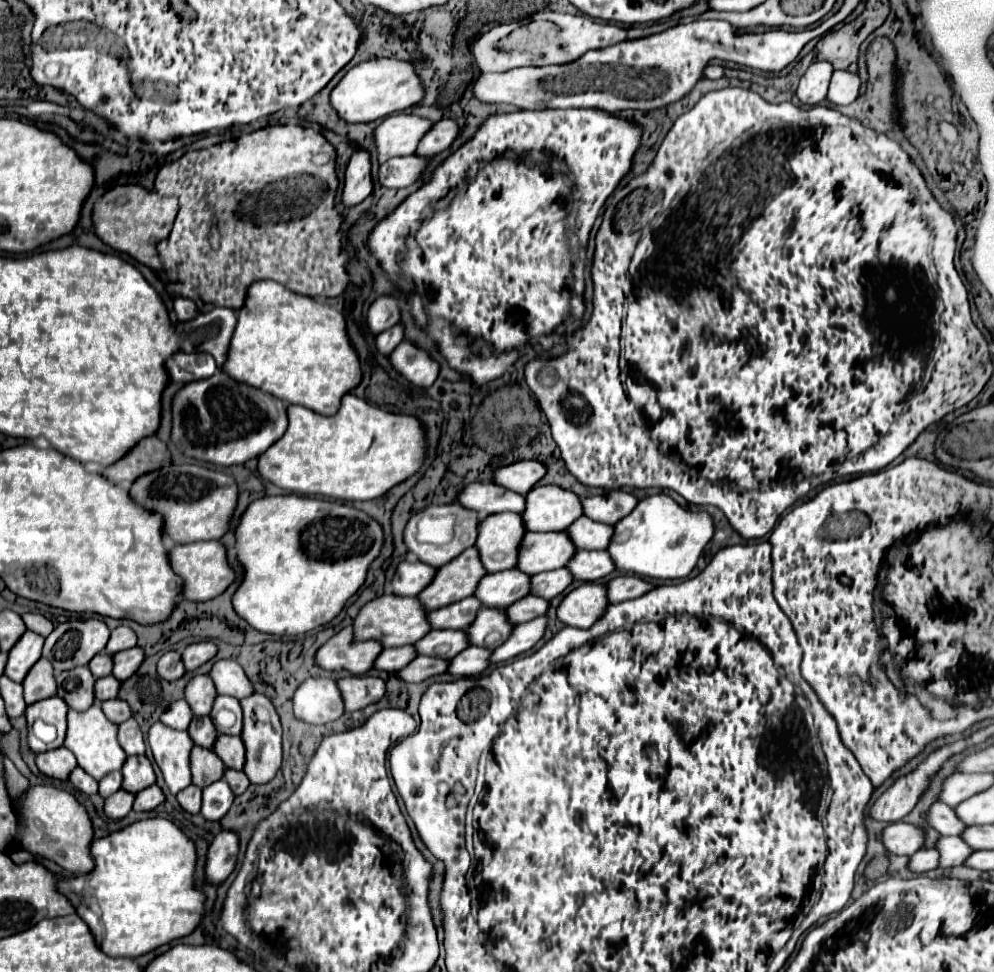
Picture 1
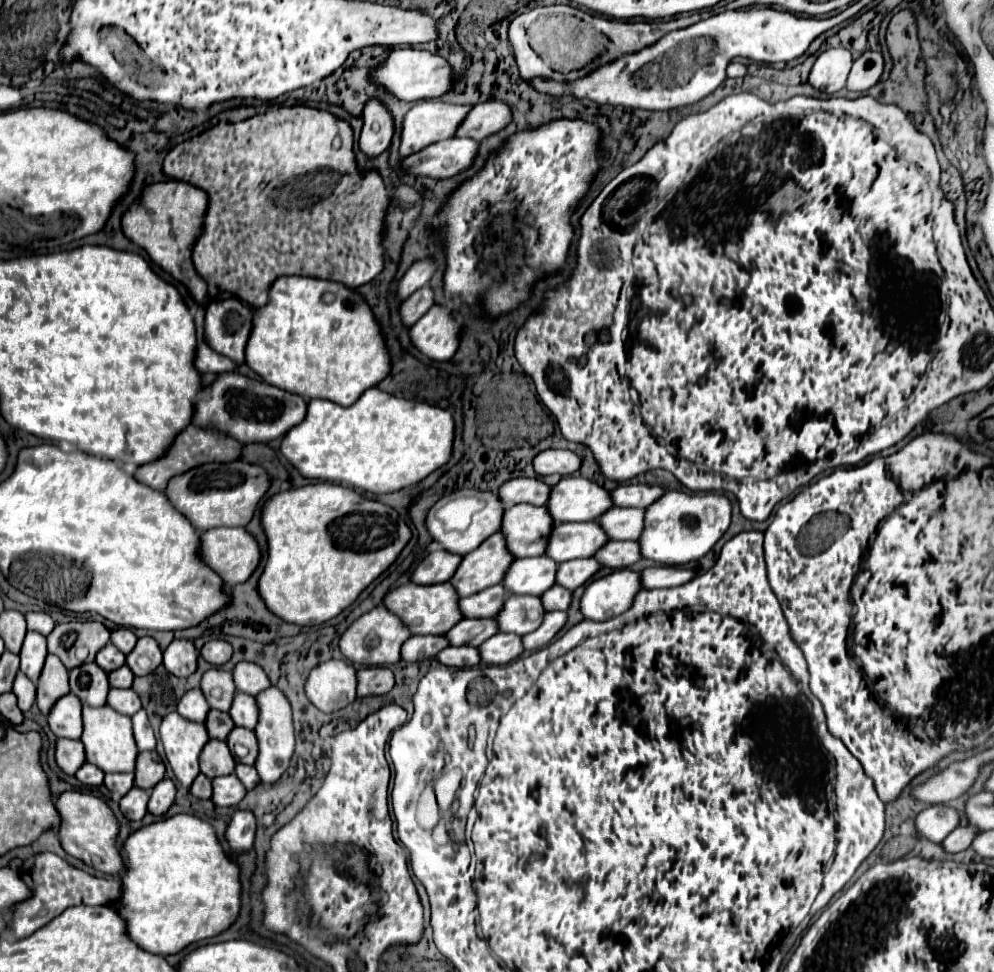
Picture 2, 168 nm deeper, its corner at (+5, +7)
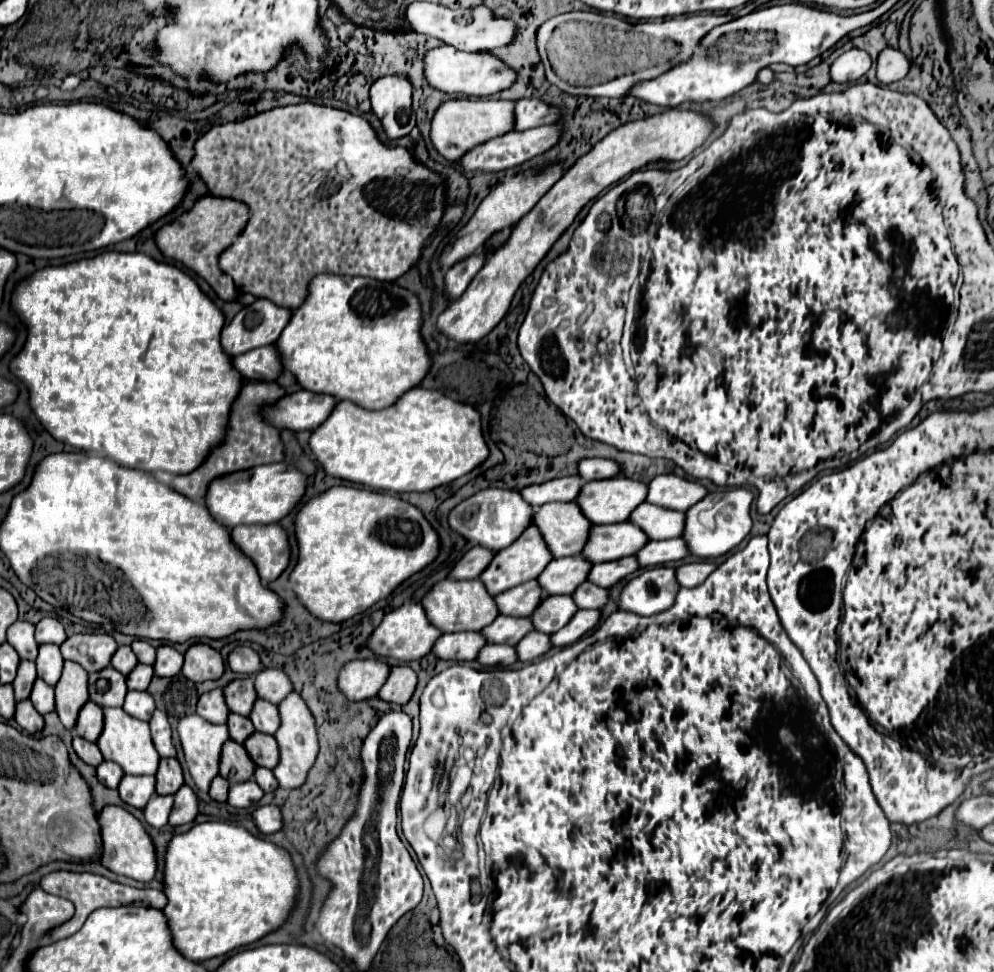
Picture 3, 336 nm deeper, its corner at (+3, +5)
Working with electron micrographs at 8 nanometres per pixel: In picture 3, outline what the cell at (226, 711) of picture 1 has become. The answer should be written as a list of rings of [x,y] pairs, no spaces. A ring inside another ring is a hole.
[[[256,700],[256,710],[252,710],[250,718],[252,718],[252,724],[256,724],[258,732],[276,734],[276,730],[280,728],[280,712],[278,712],[278,706],[272,702]]]

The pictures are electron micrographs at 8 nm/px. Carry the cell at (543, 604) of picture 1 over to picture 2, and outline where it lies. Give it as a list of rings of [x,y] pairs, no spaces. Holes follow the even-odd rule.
[[[554,584],[554,588],[548,588],[544,594],[542,594],[542,606],[546,610],[566,610],[568,604],[570,604],[570,598],[572,598],[572,592]]]

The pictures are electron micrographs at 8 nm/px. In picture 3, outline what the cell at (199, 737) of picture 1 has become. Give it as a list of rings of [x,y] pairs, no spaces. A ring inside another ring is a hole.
[[[230,714],[230,718],[228,718],[228,728],[232,730],[232,740],[236,740],[236,742],[240,742],[240,744],[244,744],[246,738],[252,736],[254,730],[256,730],[254,724],[250,722],[250,718],[244,718],[244,716],[240,716],[240,714]]]

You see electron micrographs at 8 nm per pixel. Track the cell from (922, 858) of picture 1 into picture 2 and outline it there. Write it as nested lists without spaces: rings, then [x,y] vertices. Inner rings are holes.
[[[958,826],[954,832],[950,832],[950,836],[946,836],[940,846],[944,848],[946,854],[954,854],[954,852],[962,852],[970,846],[970,836],[974,836],[974,832],[978,832],[972,826]]]

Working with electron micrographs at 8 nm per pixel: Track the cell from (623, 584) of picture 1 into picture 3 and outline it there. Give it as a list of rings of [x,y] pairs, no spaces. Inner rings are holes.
[[[692,562],[692,564],[684,564],[676,570],[678,582],[684,588],[694,588],[698,584],[702,584],[714,570],[718,568],[718,564],[714,562]]]

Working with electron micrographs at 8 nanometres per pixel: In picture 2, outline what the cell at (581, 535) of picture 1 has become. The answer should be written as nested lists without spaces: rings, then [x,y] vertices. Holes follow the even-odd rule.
[[[610,508],[596,518],[610,540],[638,540],[638,532],[642,532],[642,512],[638,508]]]

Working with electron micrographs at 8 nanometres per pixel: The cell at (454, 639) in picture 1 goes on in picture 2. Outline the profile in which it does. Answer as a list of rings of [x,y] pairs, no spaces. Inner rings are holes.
[[[484,618],[484,620],[460,620],[456,626],[452,626],[444,638],[452,644],[452,646],[478,646],[482,644],[486,638],[494,636],[498,632],[498,628],[494,628],[494,620]]]

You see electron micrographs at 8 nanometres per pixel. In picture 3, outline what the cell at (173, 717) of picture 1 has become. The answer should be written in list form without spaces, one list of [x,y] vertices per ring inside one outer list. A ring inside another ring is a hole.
[[[216,688],[216,690],[212,690],[212,692],[202,694],[196,712],[198,712],[202,718],[208,718],[210,722],[226,724],[228,714],[230,714],[230,708],[228,708],[226,702],[224,702],[224,690],[222,690],[222,688]]]

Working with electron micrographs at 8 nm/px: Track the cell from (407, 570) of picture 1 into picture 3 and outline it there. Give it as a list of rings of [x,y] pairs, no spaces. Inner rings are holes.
[[[482,546],[472,548],[456,562],[456,568],[452,570],[452,578],[458,578],[458,580],[480,578],[480,574],[488,568],[494,556],[496,556],[496,550],[488,550]]]

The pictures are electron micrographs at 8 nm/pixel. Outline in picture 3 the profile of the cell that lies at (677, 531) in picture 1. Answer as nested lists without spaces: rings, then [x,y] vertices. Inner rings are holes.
[[[730,488],[710,492],[708,498],[686,510],[686,528],[682,538],[688,542],[692,554],[700,558],[718,558],[734,550],[752,530],[752,502],[754,494],[748,488]]]

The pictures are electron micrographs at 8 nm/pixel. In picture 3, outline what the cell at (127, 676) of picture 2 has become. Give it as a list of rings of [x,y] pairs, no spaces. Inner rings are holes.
[[[138,664],[132,674],[128,674],[128,688],[130,690],[146,690],[154,676],[154,668],[146,664]]]

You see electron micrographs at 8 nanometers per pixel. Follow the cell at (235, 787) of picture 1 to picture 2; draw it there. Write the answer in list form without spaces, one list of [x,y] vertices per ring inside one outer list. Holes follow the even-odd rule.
[[[236,764],[236,770],[234,770],[234,774],[236,774],[236,778],[238,778],[238,780],[244,784],[244,788],[246,788],[246,790],[254,788],[254,786],[260,782],[260,778],[258,778],[258,772],[256,772],[256,768],[254,768],[254,766]]]

